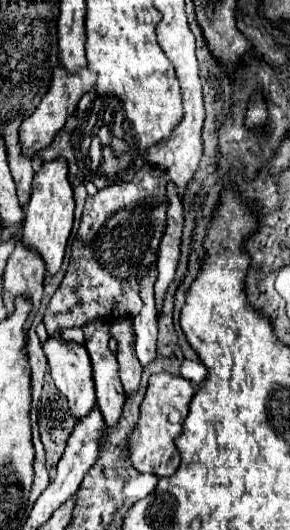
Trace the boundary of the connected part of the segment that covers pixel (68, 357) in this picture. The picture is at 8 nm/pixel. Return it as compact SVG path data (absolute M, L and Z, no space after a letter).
M56 332L56 334L50 334L46 342L42 342L42 348L44 348L44 354L48 358L48 366L50 366L52 380L56 384L56 388L70 402L72 416L76 416L76 418L86 416L96 406L96 394L94 394L96 390L94 390L94 384L92 384L92 366L90 366L88 352L86 352L84 344L68 342L68 340L62 338L60 332Z

